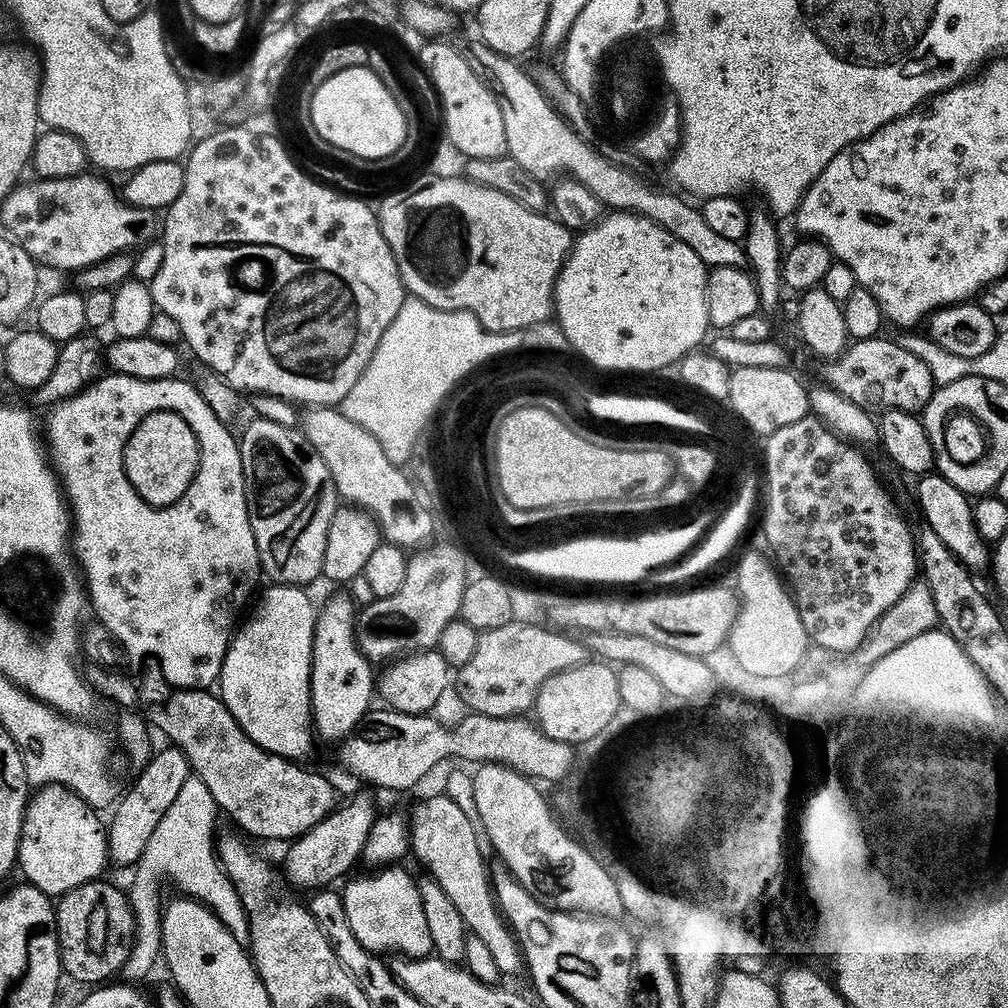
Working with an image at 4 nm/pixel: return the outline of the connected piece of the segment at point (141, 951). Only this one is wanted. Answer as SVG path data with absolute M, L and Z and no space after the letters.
M195 774L190 775L188 780L182 783L182 788L178 791L178 796L174 798L174 802L170 804L170 808L166 810L166 814L162 814L158 826L153 834L150 835L149 841L146 842L144 852L134 866L136 874L132 880L130 890L127 889L126 895L128 897L128 903L132 908L132 917L135 919L136 932L133 936L131 953L128 955L127 961L123 964L120 971L123 981L131 984L139 983L140 981L138 980L144 979L149 974L156 960L158 962L162 950L160 947L162 899L160 900L159 894L164 882L168 880L174 887L181 888L184 891L181 893L185 897L196 900L200 904L208 907L222 922L222 926L226 926L226 930L230 930L230 934L234 934L234 938L240 944L247 945L249 943L248 913L245 912L242 902L230 882L230 878L224 872L224 869L220 867L220 861L217 858L214 847L214 837L217 835L216 816L218 817L218 809L214 798L210 794L210 790L206 790L206 782L202 782L199 776Z

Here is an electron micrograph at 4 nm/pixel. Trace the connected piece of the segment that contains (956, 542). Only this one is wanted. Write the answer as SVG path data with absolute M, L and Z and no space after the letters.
M935 470L923 473L917 480L920 481L916 484L916 496L925 525L934 530L934 534L946 543L947 549L958 557L970 572L978 574L982 569L985 571L991 563L991 551L973 522L969 497L962 490L958 490L954 482L946 482L946 478Z

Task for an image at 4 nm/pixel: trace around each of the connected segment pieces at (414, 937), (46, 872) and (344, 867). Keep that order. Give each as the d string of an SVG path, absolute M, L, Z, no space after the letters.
M384 866L376 872L373 876L360 876L357 880L349 879L348 885L342 888L342 899L344 902L344 909L346 910L346 918L350 918L350 930L354 930L354 938L358 938L360 945L365 948L368 952L374 952L377 954L399 954L402 956L411 957L424 957L433 955L434 949L432 946L432 939L430 938L430 926L426 926L426 913L422 910L422 898L420 897L420 890L417 881L412 881L412 876L408 872L403 872L400 866Z
M49 784L47 786L40 786L31 793L30 799L28 801L27 808L24 809L24 821L22 822L22 830L20 831L20 845L16 851L16 858L18 861L19 871L24 871L23 879L27 883L33 884L38 890L42 890L50 898L59 898L64 895L64 893L74 890L78 886L82 886L86 882L97 879L101 875L100 872L104 868L104 863L109 863L109 844L106 839L106 828L96 816L97 813L94 811L92 805L85 802L83 798L77 794L77 792L72 792L68 788L63 788L60 784Z
M356 796L349 804L341 803L328 813L327 818L318 822L310 831L304 832L287 845L288 853L284 856L284 872L288 875L287 883L296 888L320 890L332 886L339 876L347 877L356 860L361 859L364 843L370 834L370 826L375 822L378 809L372 805L368 796Z

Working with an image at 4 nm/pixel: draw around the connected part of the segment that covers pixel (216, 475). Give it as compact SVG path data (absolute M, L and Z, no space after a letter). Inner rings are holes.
M104 374L92 381L92 383L74 393L70 397L58 401L47 409L48 417L42 420L42 432L46 437L46 452L50 457L50 463L66 493L67 503L70 505L70 520L74 525L74 531L70 536L70 547L76 557L77 565L83 575L85 585L90 597L90 608L95 619L104 624L112 639L124 651L125 657L131 660L144 660L147 656L153 656L156 664L160 667L160 672L164 675L164 680L173 689L178 688L203 688L215 685L220 679L220 671L224 665L224 655L228 653L228 646L232 642L232 637L241 619L240 611L244 608L244 603L248 599L253 599L257 591L256 579L262 576L261 561L259 558L258 545L255 542L254 530L251 529L250 518L247 510L247 494L244 490L244 474L242 458L240 457L240 446L237 437L228 433L229 425L215 416L214 411L202 400L195 386L187 379L169 378L167 380L143 380L133 376L121 376L119 374ZM171 409L176 412L183 412L184 416L191 421L193 428L200 434L200 442L204 445L204 463L201 464L199 475L194 482L190 482L189 489L176 499L173 504L168 504L165 508L151 508L142 497L136 493L134 485L128 481L128 476L124 473L124 447L128 443L133 443L134 437L139 433L146 414L153 410ZM104 456L112 459L112 464L104 468Z

